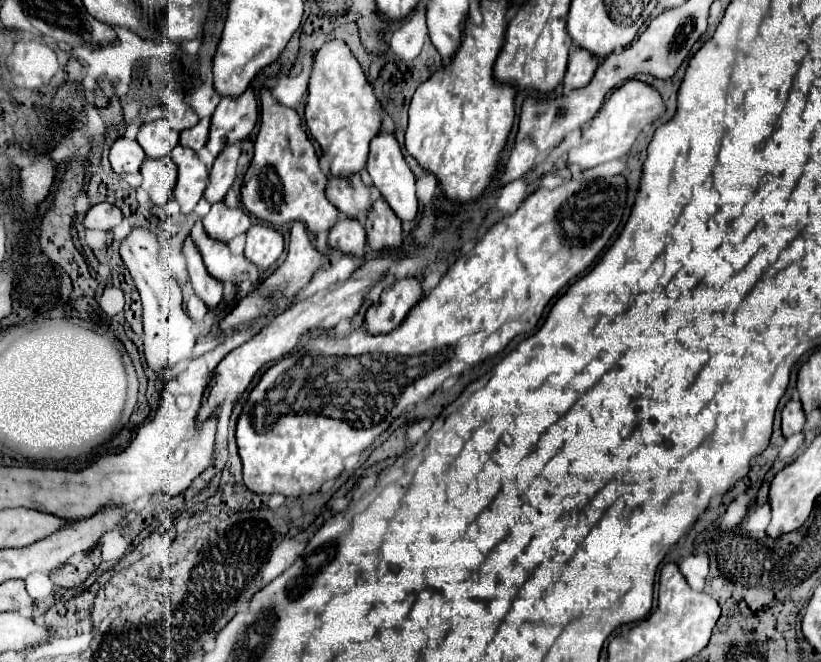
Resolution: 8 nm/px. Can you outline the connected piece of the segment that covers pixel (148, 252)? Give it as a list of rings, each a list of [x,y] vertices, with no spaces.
[[[135,229],[131,231],[121,243],[121,257],[131,271],[131,277],[139,289],[143,301],[143,347],[147,365],[153,371],[167,371],[167,369],[181,369],[185,367],[195,355],[193,347],[197,335],[193,331],[193,321],[181,307],[181,289],[177,281],[167,275],[159,267],[159,241],[153,233]]]

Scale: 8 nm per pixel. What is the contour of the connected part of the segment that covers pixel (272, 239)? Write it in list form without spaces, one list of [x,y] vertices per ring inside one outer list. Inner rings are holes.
[[[251,225],[247,231],[245,257],[259,267],[259,271],[267,271],[283,251],[283,237],[271,229],[269,225]]]

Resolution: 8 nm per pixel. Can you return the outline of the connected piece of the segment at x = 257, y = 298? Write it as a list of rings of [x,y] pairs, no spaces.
[[[293,223],[293,229],[291,229],[291,243],[289,243],[289,253],[287,253],[287,259],[283,261],[283,265],[271,275],[267,277],[251,295],[247,295],[245,299],[239,301],[239,305],[225,317],[225,321],[221,323],[221,329],[227,331],[231,327],[237,327],[241,323],[249,323],[253,319],[257,319],[259,315],[269,315],[269,313],[281,313],[289,303],[291,299],[295,297],[297,291],[301,291],[309,281],[311,277],[317,273],[317,269],[321,267],[325,255],[321,255],[309,241],[307,237],[307,231],[303,227],[303,223]]]

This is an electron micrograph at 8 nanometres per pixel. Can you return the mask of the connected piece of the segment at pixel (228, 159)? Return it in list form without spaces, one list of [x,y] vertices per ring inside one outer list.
[[[229,145],[221,155],[215,159],[211,173],[209,173],[209,183],[203,193],[203,197],[213,205],[223,201],[227,189],[235,181],[235,171],[237,171],[237,159],[241,155],[241,145]]]

